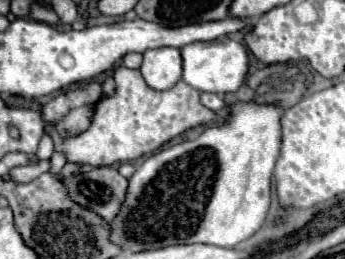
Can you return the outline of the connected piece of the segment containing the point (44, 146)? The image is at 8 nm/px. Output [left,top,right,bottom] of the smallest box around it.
[35,134,53,162]

